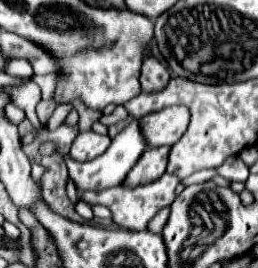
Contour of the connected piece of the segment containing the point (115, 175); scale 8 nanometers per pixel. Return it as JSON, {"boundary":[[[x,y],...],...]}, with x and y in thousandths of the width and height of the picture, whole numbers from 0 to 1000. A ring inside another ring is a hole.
{"boundary":[[[512,448],[512,463],[488,470],[488,478],[434,522],[426,552],[419,552],[395,582],[349,597],[349,604],[295,604],[295,597],[271,597],[271,590],[264,590],[264,597],[256,597],[256,612],[264,612],[264,649],[271,649],[271,664],[295,679],[295,701],[302,701],[310,716],[326,716],[326,709],[434,701],[434,694],[473,687],[473,672],[481,672],[488,649],[512,634],[512,619],[527,612],[527,597],[543,590],[543,575],[550,575],[558,560],[566,560],[566,522],[558,522],[550,500],[543,500],[535,455]]]}

